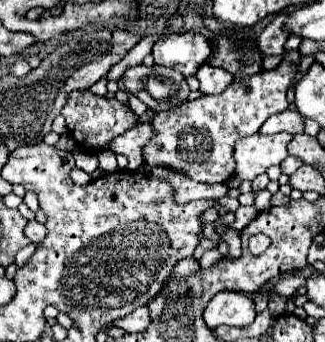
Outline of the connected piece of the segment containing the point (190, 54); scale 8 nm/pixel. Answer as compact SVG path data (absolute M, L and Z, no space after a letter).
M180 33L166 35L154 43L152 55L154 63L162 67L170 67L184 77L194 75L198 67L210 57L212 49L208 47L208 39L200 33Z

